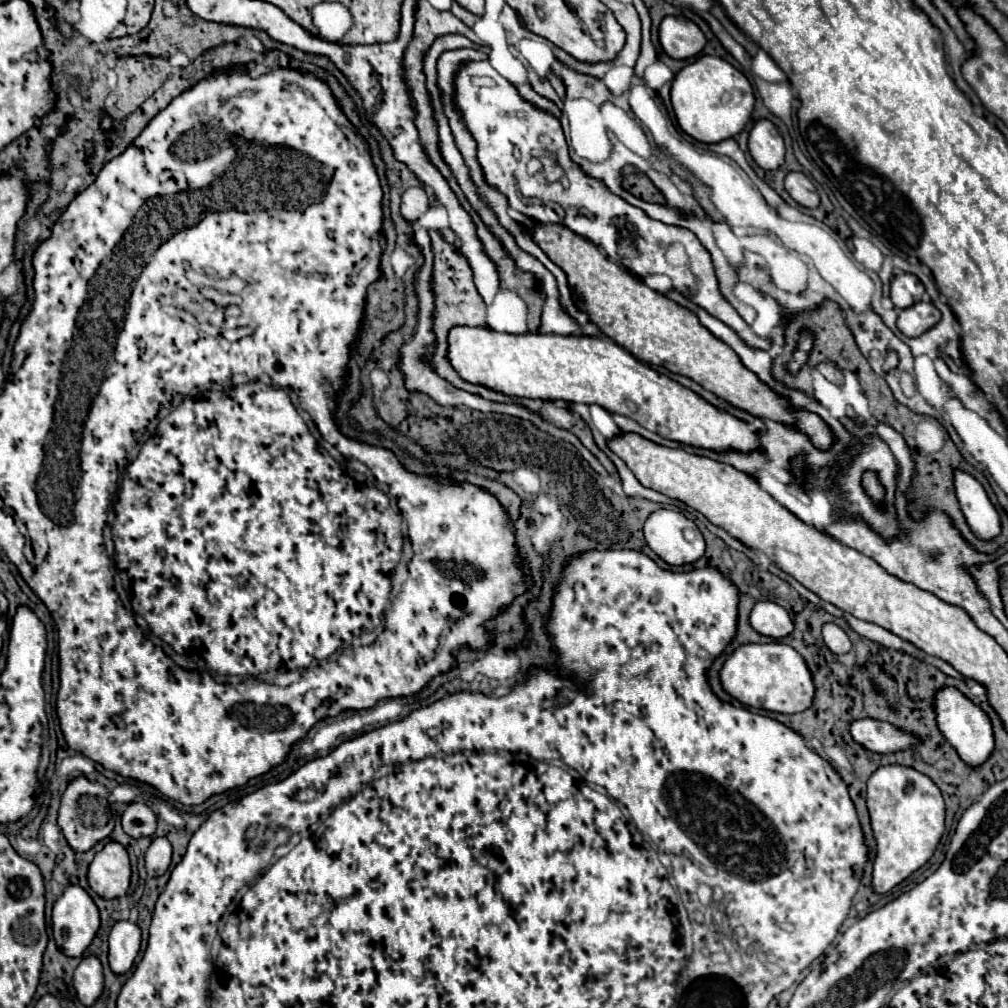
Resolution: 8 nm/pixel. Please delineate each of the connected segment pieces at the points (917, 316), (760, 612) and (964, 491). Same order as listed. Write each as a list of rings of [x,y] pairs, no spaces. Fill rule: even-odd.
[[[917,302],[911,308],[905,308],[899,312],[897,328],[909,336],[921,336],[929,328],[933,328],[941,320],[941,312],[931,302]]]
[[[769,600],[755,604],[751,612],[751,626],[769,638],[785,638],[793,632],[793,622],[787,610]]]
[[[955,472],[955,492],[967,524],[981,540],[991,540],[1001,532],[1001,520],[983,486],[969,474]]]

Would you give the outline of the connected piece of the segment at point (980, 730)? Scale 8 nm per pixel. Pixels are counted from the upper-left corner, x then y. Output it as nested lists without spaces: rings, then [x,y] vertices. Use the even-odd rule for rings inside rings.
[[[943,688],[935,696],[935,710],[937,710],[937,724],[939,724],[941,734],[945,736],[945,740],[949,744],[953,744],[953,748],[957,750],[957,754],[961,756],[961,760],[965,764],[979,766],[991,756],[991,752],[995,748],[991,722],[989,722],[989,716],[979,706],[975,706],[971,700],[967,700],[959,690]]]

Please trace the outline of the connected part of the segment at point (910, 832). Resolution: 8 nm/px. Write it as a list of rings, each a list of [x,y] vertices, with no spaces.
[[[881,766],[867,782],[867,808],[877,840],[873,890],[885,894],[933,856],[945,830],[945,802],[937,784],[915,768]]]

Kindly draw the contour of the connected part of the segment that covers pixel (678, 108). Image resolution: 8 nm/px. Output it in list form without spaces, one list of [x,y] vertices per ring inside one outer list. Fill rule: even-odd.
[[[701,56],[675,74],[671,84],[671,104],[677,124],[685,134],[699,142],[715,144],[733,138],[743,130],[751,118],[755,96],[749,80],[729,62],[717,56]]]

